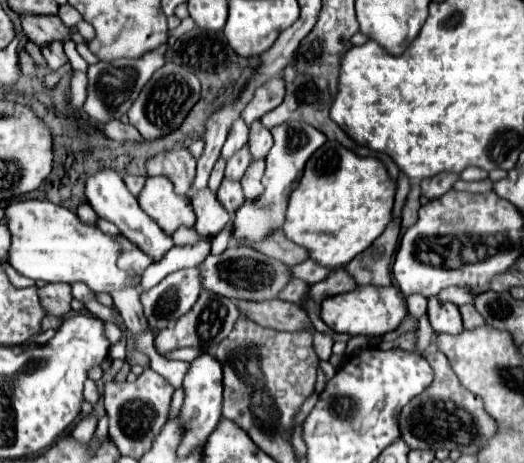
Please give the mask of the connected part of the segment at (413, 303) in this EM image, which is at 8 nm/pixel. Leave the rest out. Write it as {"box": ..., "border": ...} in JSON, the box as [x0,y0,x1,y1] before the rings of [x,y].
{"box":[408,295,426,323],"border":[[[410,295],[408,297],[408,311],[410,311],[410,317],[418,323],[422,315],[426,315],[426,297],[422,295]]]}

